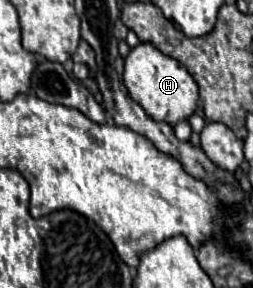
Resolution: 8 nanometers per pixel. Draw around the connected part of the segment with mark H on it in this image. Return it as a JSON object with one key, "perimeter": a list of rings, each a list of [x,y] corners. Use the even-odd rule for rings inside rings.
{"perimeter":[[[138,44],[130,50],[124,60],[124,84],[132,100],[136,100],[156,122],[176,126],[178,122],[188,120],[198,108],[198,84],[194,78],[182,64],[156,50],[152,44]]]}

